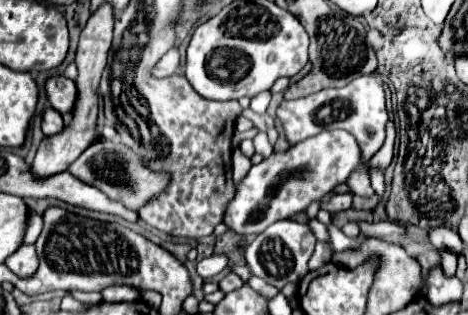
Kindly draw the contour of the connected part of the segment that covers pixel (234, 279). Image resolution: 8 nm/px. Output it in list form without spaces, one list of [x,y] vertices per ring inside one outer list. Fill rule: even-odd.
[[[229,273],[227,277],[223,277],[223,279],[219,281],[219,289],[221,289],[223,293],[231,293],[231,291],[239,289],[241,285],[243,285],[243,281],[241,281],[239,275],[235,275],[235,273]]]

